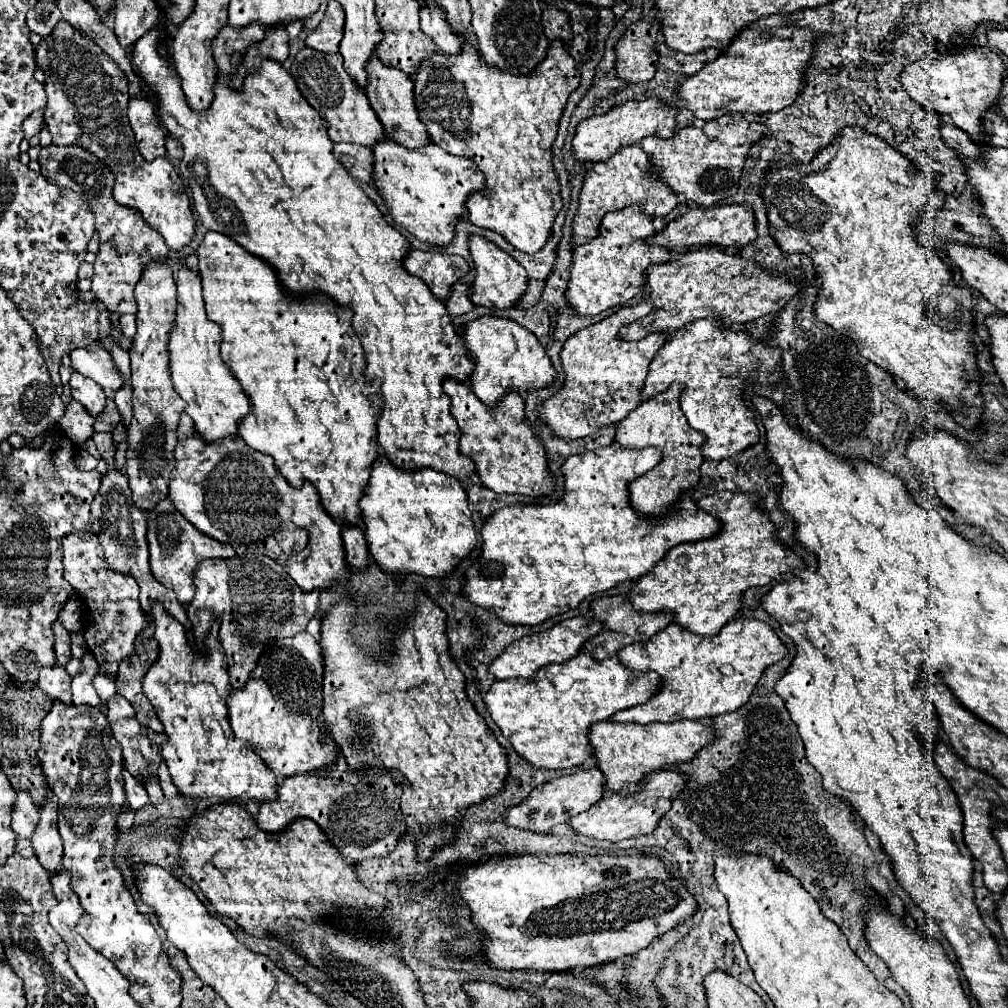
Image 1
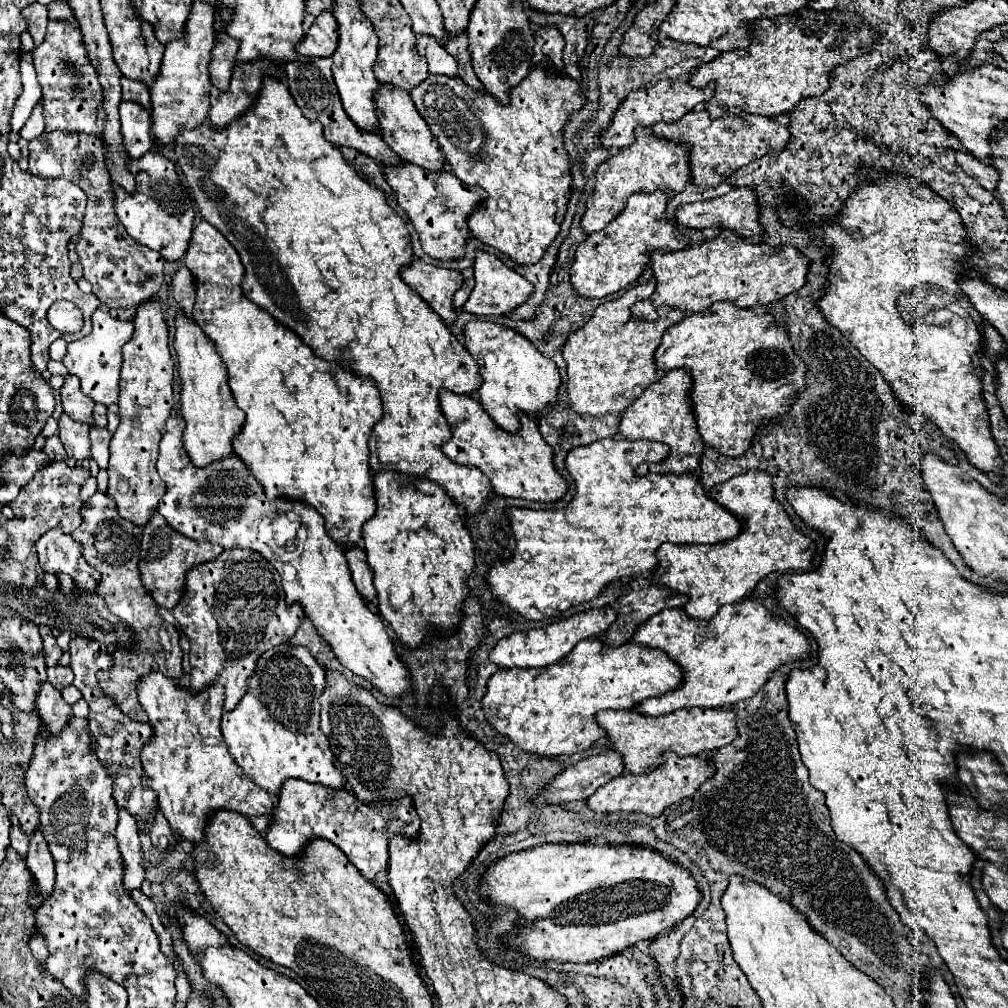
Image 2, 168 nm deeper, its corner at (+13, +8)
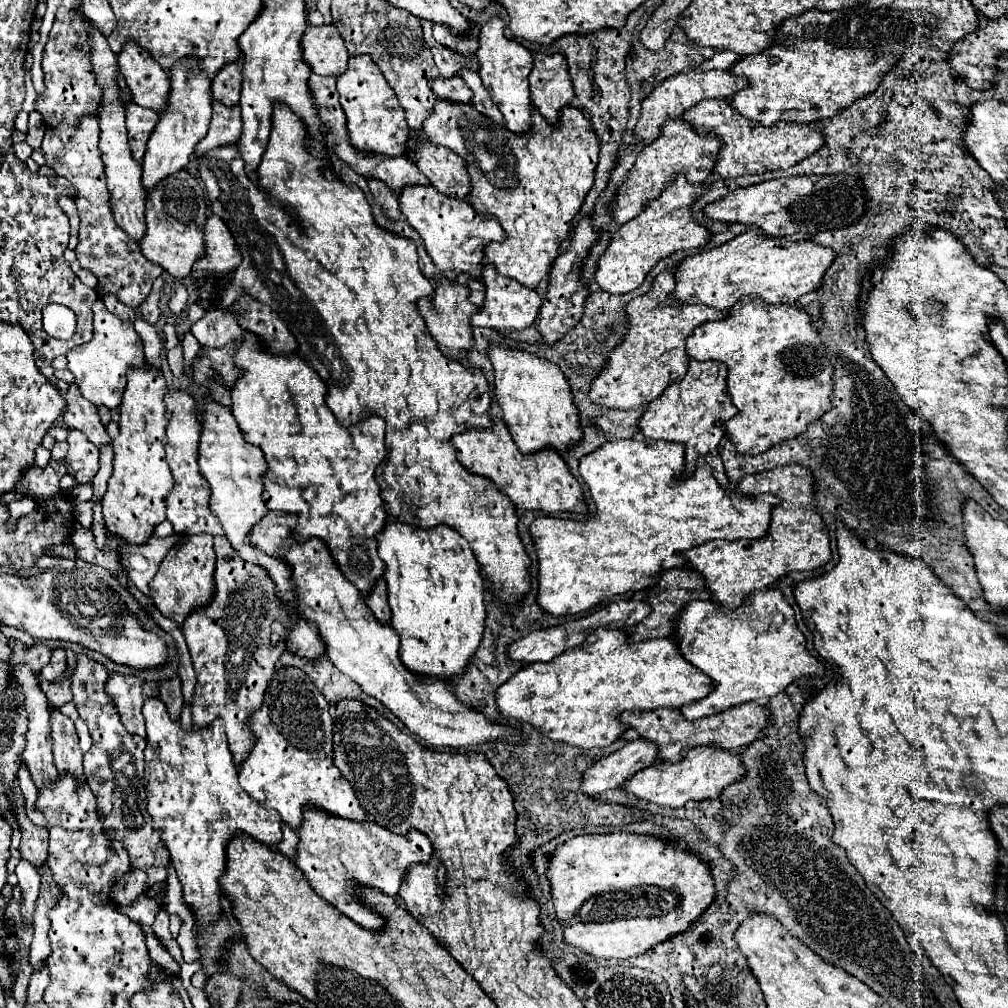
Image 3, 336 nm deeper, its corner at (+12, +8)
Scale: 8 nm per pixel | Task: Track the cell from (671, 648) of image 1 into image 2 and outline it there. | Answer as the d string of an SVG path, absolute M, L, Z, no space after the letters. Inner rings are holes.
M742 598L740 602L722 606L708 622L690 618L684 608L662 610L636 630L632 642L664 650L684 670L684 682L678 690L658 698L648 698L636 706L636 710L646 716L662 716L680 708L706 710L732 706L740 700L752 698L776 668L794 660L810 658L806 636L782 618L772 616L752 598ZM708 632L714 632L716 638L709 637Z

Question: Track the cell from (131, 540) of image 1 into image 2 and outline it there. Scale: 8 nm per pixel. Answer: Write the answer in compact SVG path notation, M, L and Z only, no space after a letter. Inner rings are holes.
M96 492L80 510L82 524L76 532L72 532L72 538L82 546L86 562L100 572L100 584L98 594L106 600L106 606L110 612L126 620L132 630L136 632L136 650L130 652L114 652L114 664L110 670L98 672L98 686L104 690L106 696L110 696L116 706L130 718L140 720L142 708L136 698L136 686L138 680L154 670L164 672L164 676L178 682L182 678L182 648L180 648L180 634L176 626L168 626L162 616L158 614L158 606L152 600L152 596L146 592L142 580L140 580L140 532L142 528L134 526L132 522L124 520L116 512L116 504L110 496L104 492Z

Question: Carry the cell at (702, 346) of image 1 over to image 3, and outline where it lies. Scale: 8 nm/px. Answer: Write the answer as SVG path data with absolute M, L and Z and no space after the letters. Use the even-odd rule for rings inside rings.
M743 296L727 310L725 318L709 320L693 330L687 338L687 356L691 360L715 360L727 364L727 396L739 412L719 426L741 454L757 456L773 444L801 434L809 422L829 410L833 366L821 350L821 340L811 326L811 318L797 306L767 304L757 296Z

